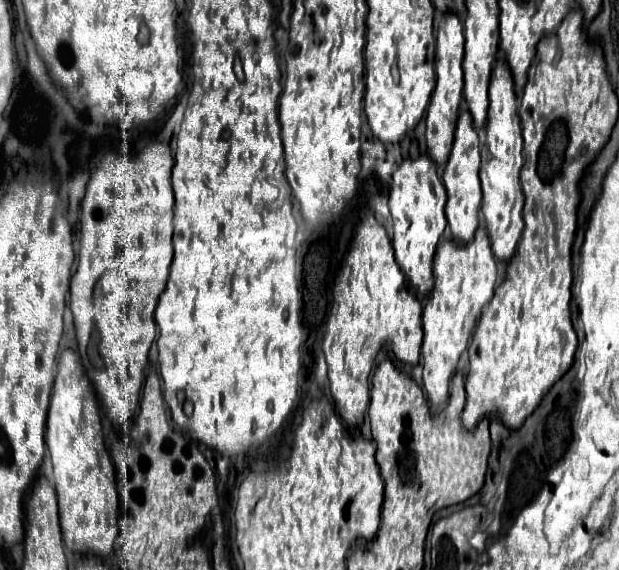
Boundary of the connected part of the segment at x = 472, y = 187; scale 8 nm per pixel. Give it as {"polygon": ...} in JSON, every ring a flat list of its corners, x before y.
{"polygon":[[461,112,457,130,455,130,455,142,449,156,449,162,443,170,443,182,447,190,447,204,445,204,445,216,447,226,451,230,451,236,459,244,467,244,479,226,479,206,483,200,481,194,481,182,479,182,479,138,473,128,469,112]]}

